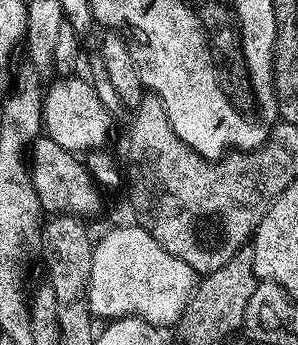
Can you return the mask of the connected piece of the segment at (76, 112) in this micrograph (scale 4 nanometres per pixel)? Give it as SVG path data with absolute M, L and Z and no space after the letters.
M79 76L59 77L52 85L50 82L46 86L43 94L43 128L53 143L61 143L61 147L71 153L83 155L106 146L103 144L111 133L113 118L97 97L92 82L86 76Z

